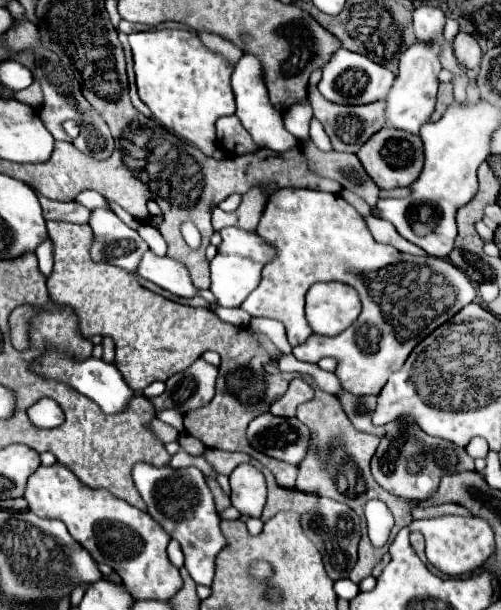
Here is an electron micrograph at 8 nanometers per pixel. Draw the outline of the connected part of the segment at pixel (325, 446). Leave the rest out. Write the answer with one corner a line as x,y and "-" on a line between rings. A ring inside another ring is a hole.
315,391
315,399
303,403
297,411
297,417
299,421
303,421
309,431
311,431
311,441
309,441
309,449
307,449
307,455
303,457
303,461
297,465
299,469
299,475
297,475
297,483
295,487
299,491
305,491
305,493
315,493
315,495
321,495
321,497
329,497
329,499
337,499
345,505
349,505
361,519
361,541
358,545
358,559
349,574
349,578
359,584
365,577
371,575
371,569
379,563
381,555
387,551
389,547
389,541
395,537
395,533
407,525
411,521
411,515
409,515
409,509
411,509
411,503
405,501
405,499
399,499
387,491
383,491
375,479
371,477
371,471
369,471
369,461
379,445
379,437
377,435
371,435
371,433
363,433
363,431
357,431
353,427
353,423
347,419
347,415
343,413
343,409
339,407
339,401
335,399
335,395
329,395
329,393
323,393
323,391
-
369,499
381,499
387,503
389,509
393,509
393,515
395,515
395,527
389,535
389,541
383,545
383,547
373,547
371,541
369,541
367,535
367,524
364,517
363,505
369,501

